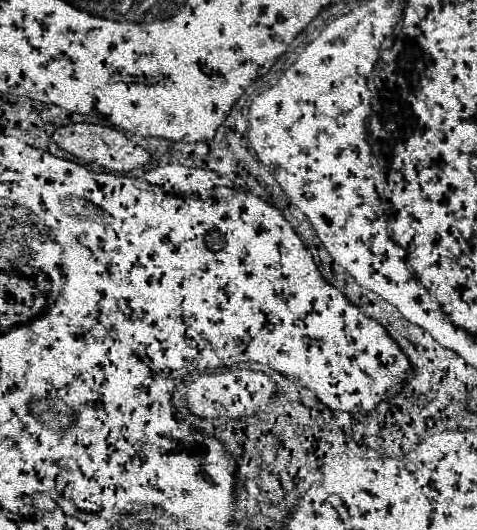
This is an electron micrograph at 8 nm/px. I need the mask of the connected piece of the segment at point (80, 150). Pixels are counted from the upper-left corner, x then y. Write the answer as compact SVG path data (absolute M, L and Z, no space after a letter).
M70 123L70 125L62 125L54 131L52 135L54 143L64 149L66 153L82 159L82 161L92 161L102 169L108 171L132 171L136 165L144 163L148 159L148 153L140 147L136 147L132 141L128 141L120 131L116 131L114 127L106 127L106 125L96 125L96 123Z

